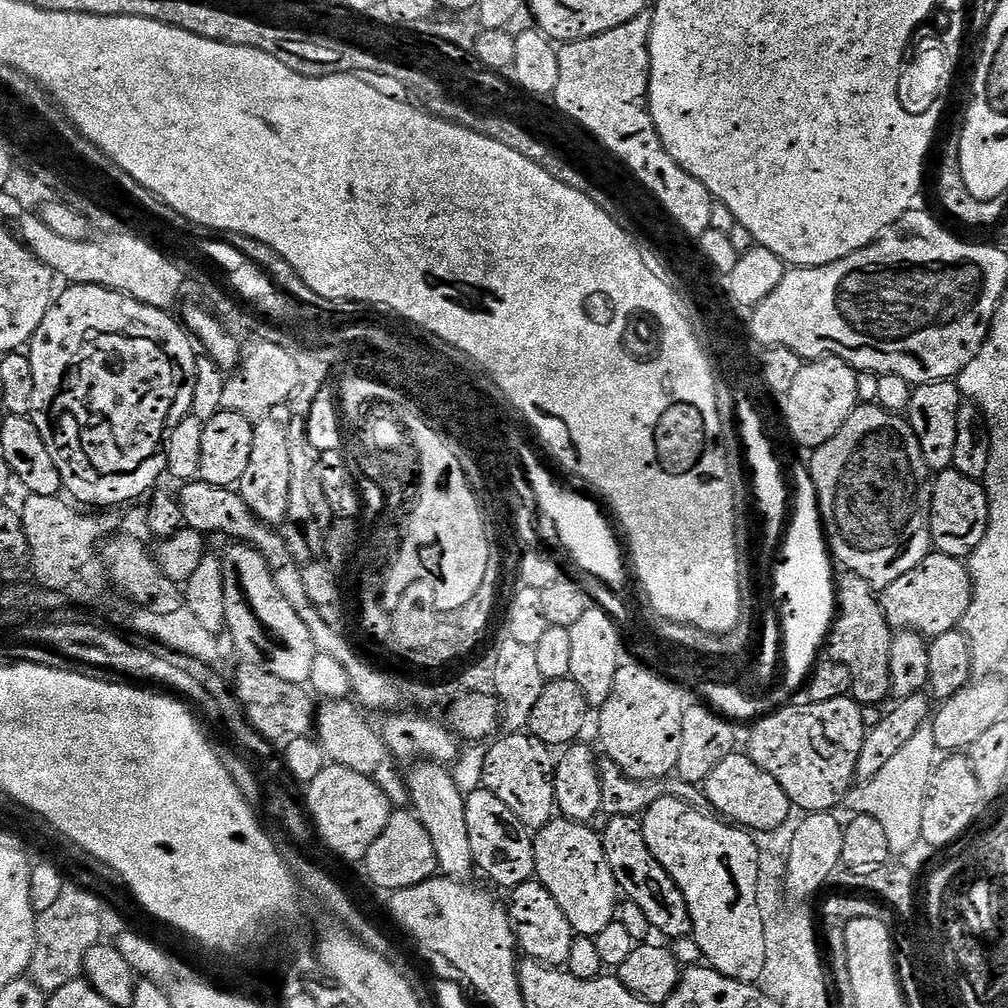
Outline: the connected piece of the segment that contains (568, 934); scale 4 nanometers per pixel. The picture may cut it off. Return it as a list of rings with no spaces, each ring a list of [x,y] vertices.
[[[533,878],[511,889],[512,901],[507,901],[508,916],[512,919],[512,928],[516,932],[519,951],[529,960],[546,964],[550,968],[567,965],[570,958],[570,946],[574,946],[577,934],[570,926],[570,918],[562,914],[562,906],[554,902],[554,894],[546,890],[539,880]]]

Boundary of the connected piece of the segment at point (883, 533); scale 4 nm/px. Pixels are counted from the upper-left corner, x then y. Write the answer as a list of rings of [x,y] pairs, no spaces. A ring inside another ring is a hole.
[[[876,402],[861,403],[846,418],[842,430],[811,453],[810,471],[820,506],[820,519],[835,563],[841,569],[866,578],[879,590],[890,586],[902,574],[914,570],[932,547],[933,473],[922,458],[922,446],[903,415],[889,412]]]

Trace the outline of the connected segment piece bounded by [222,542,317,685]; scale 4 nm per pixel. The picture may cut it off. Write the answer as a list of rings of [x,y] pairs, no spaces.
[[[236,542],[228,553],[223,553],[224,585],[226,586],[226,625],[227,635],[232,635],[232,644],[244,655],[243,659],[254,666],[262,666],[274,678],[282,678],[282,682],[291,684],[308,684],[310,669],[314,666],[316,647],[310,638],[310,630],[306,630],[306,622],[294,614],[294,606],[278,594],[278,586],[274,586],[274,578],[266,566],[264,557],[251,546]]]

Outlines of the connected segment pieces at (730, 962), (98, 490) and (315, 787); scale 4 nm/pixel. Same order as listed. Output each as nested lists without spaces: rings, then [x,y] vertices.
[[[673,796],[662,797],[642,816],[646,846],[682,890],[704,960],[726,978],[756,984],[768,968],[758,894],[758,846],[751,831],[706,813]]]
[[[46,404],[42,410],[44,417],[38,421],[42,442],[46,442],[60,477],[67,482],[67,491],[80,496],[82,503],[97,504],[100,510],[112,510],[118,506],[115,504],[124,504],[139,496],[147,497],[161,483],[160,475],[163,477],[168,470],[168,463],[162,458],[136,464],[136,468],[131,470],[112,468],[112,460],[108,460],[108,464],[96,464],[104,452],[108,452],[108,456],[120,456],[120,452],[124,452],[124,444],[120,444],[120,440],[124,440],[124,428],[120,428],[120,408],[98,404],[82,404],[80,408],[54,408],[56,406]]]
[[[331,762],[325,763],[321,773],[306,784],[306,790],[307,815],[325,846],[333,848],[344,860],[363,861],[368,847],[386,830],[386,822],[393,814],[393,805],[388,803],[386,794],[382,794],[372,777]]]

